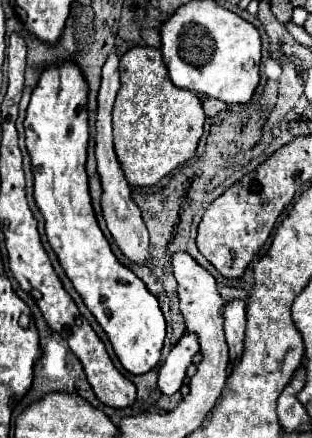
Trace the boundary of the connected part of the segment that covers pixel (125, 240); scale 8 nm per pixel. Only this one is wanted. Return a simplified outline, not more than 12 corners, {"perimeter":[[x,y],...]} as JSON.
{"perimeter":[[119,56],[103,66],[97,96],[95,156],[101,210],[121,252],[149,262],[149,236],[121,174],[111,108]]}

